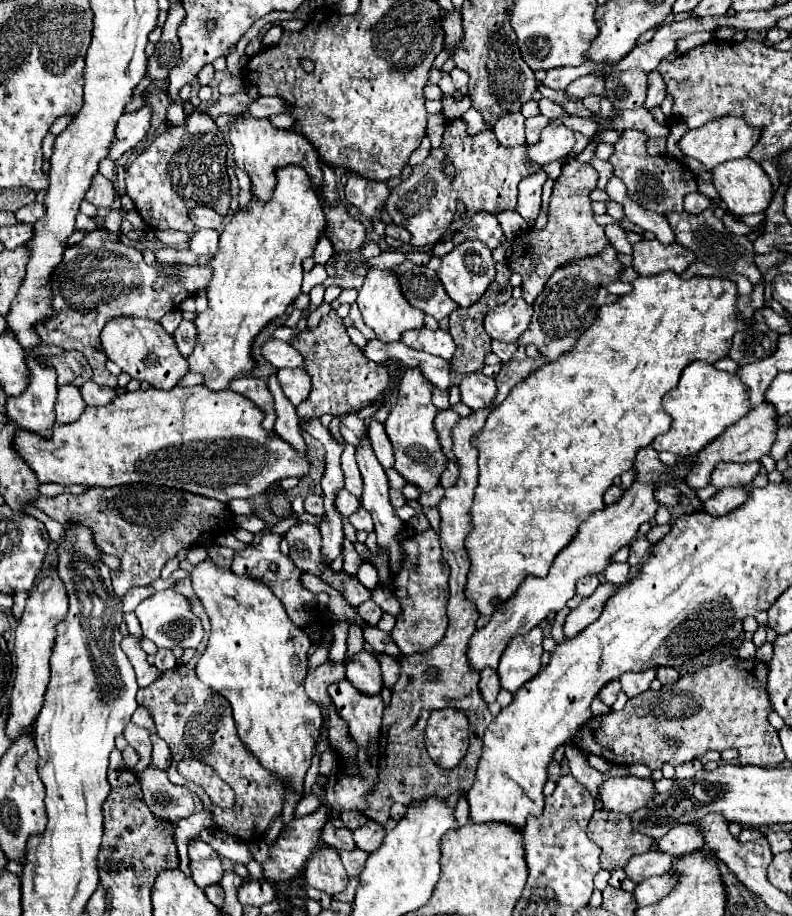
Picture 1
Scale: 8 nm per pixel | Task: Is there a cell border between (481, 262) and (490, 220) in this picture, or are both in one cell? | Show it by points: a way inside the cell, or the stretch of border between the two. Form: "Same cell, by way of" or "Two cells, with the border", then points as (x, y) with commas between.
Two cells, with the border (441, 257), (450, 253), (458, 244), (462, 244), (466, 240), (481, 240), (489, 249), (493, 249)

